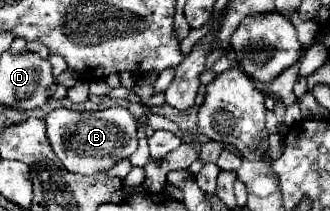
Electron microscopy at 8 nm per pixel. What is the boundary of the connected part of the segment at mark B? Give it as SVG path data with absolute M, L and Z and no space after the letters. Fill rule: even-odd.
M109 107L101 111L71 111L71 109L53 109L45 117L47 139L69 173L95 175L99 171L111 169L115 163L129 159L139 145L137 117L125 107Z

